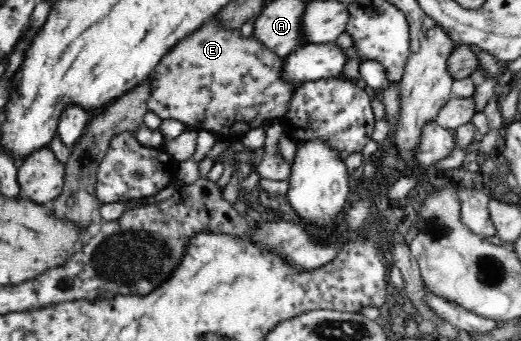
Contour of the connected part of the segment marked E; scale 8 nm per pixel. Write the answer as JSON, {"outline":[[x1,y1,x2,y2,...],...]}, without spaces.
{"outline":[[212,16,169,49,147,75,147,107,162,119,178,119,185,122,189,129,208,131,217,141,226,141,229,145,234,141,242,142,244,135,252,129,264,127,288,113,290,101,303,83,286,80,284,67,286,60,270,51,256,34,242,36,239,28,226,28,219,17]]}

